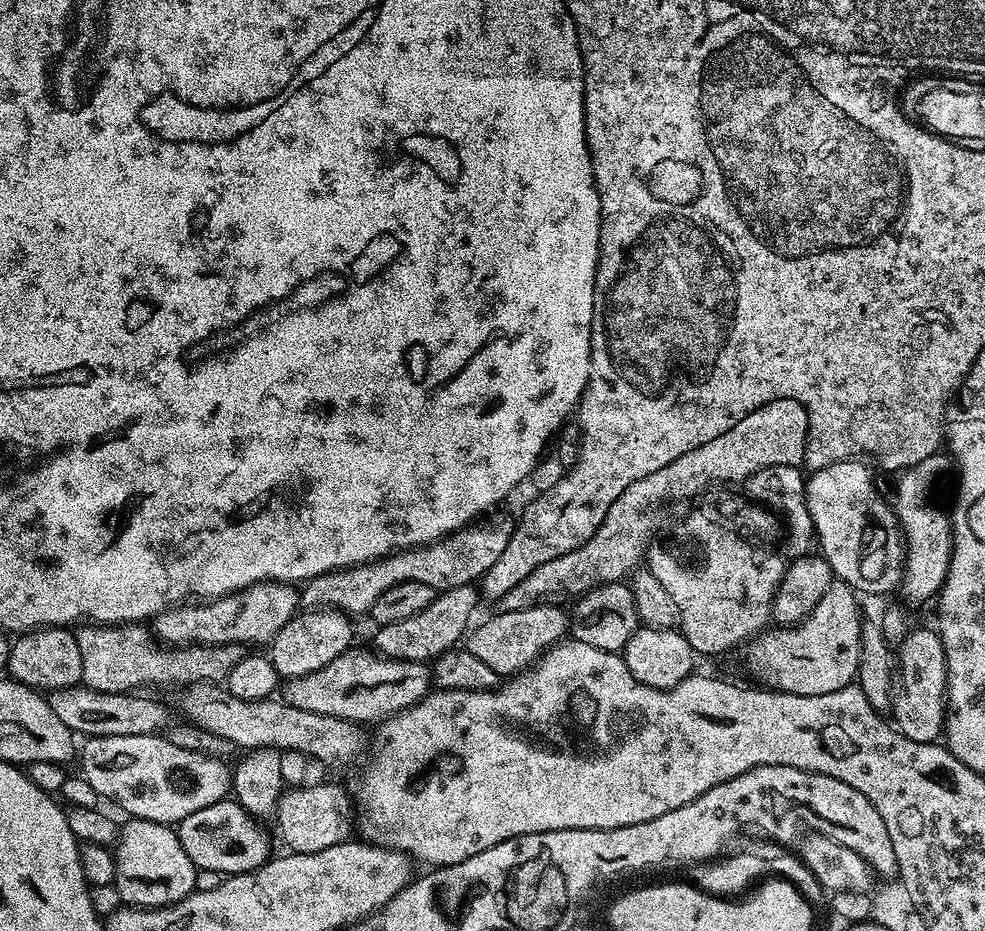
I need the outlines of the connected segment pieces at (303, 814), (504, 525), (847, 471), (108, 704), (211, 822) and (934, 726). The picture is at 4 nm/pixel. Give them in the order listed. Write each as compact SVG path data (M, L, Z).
M313 784L289 787L276 804L274 821L280 827L285 849L314 854L335 844L342 844L350 836L350 796L336 784Z
M500 516L489 524L480 523L473 522L466 528L459 528L457 532L451 532L433 544L406 548L383 560L355 564L353 568L335 568L333 572L318 574L303 581L299 589L300 608L335 608L337 612L345 614L368 614L378 598L382 598L390 586L398 586L398 582L422 582L425 586L435 588L437 593L467 584L475 585L490 570L490 566L502 558L502 550L506 550L506 542L510 542L510 534L516 528L516 520L508 516Z
M849 458L815 469L806 480L806 506L814 522L819 551L831 566L833 577L846 582L857 593L869 592L872 596L880 596L883 592L895 593L899 589L900 581L904 579L906 549L895 511L890 510L889 501L888 504L884 501L883 494L872 481L871 470L863 463L867 464L863 459Z
M77 686L59 688L47 697L48 705L58 714L58 719L73 734L90 736L150 736L167 729L168 708L156 700L144 696L148 694L129 694L127 692L99 692L93 688Z
M225 798L202 810L194 810L194 814L181 820L178 835L181 846L197 869L235 874L261 868L270 858L268 836L256 824L259 823L235 799Z
M914 627L898 644L892 673L891 723L910 742L935 744L944 735L944 717L948 706L948 667L946 650L939 631Z

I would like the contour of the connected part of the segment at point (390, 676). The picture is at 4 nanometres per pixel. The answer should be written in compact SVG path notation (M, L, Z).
M343 652L334 662L322 666L322 670L314 670L314 674L299 676L288 680L283 685L282 699L290 706L298 706L298 710L314 710L314 714L330 714L339 720L353 722L379 722L388 719L396 712L406 710L423 700L430 691L430 668L427 663L414 660L393 660L383 654L372 652Z

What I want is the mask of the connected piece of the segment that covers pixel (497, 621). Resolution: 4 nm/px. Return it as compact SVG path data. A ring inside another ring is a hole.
M549 602L535 604L526 610L497 611L496 616L482 621L480 625L477 623L467 633L468 652L481 662L486 662L486 666L490 666L490 670L494 670L502 678L511 678L516 673L532 667L553 644L561 643L569 631L569 613L565 609L563 612L562 609L555 608L554 605L555 603Z

